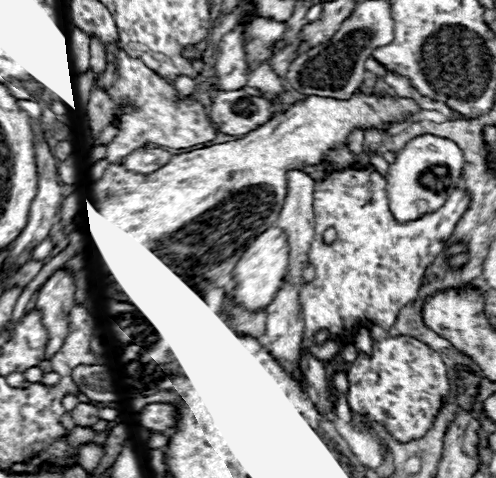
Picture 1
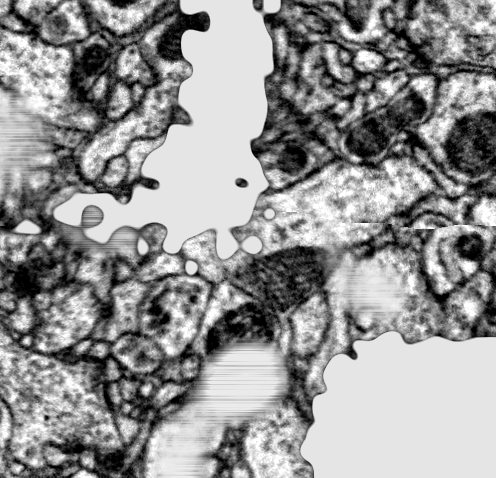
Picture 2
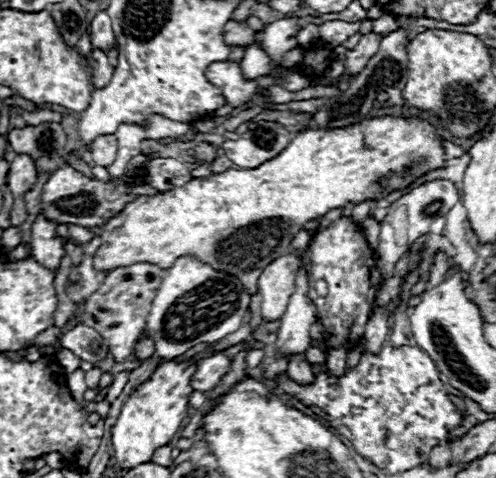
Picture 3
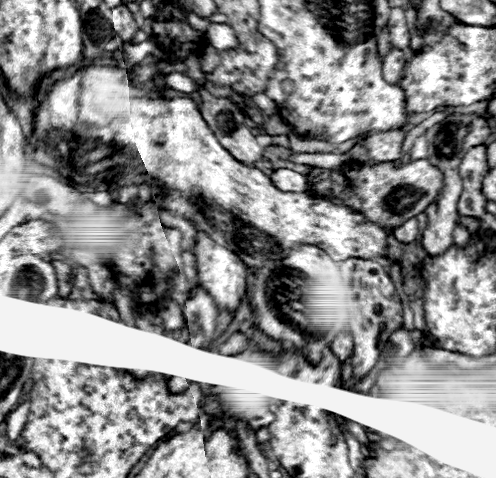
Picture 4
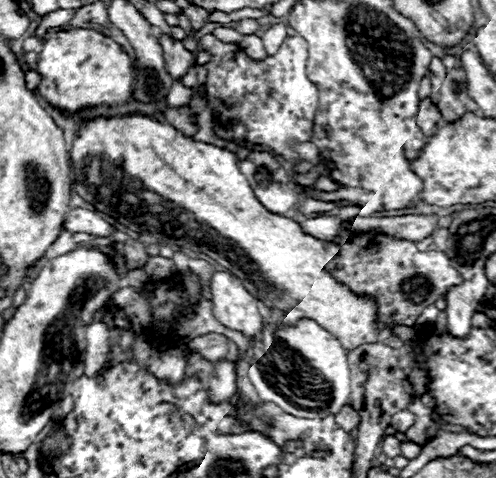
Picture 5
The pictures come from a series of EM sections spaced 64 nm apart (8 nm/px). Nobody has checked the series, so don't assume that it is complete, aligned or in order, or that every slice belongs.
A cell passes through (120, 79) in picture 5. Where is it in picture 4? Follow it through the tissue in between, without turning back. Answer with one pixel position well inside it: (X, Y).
(34, 29)

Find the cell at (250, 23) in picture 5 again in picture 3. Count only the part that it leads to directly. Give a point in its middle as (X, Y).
(286, 4)

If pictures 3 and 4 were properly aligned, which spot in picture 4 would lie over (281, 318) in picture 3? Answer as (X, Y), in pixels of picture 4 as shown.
(219, 324)

